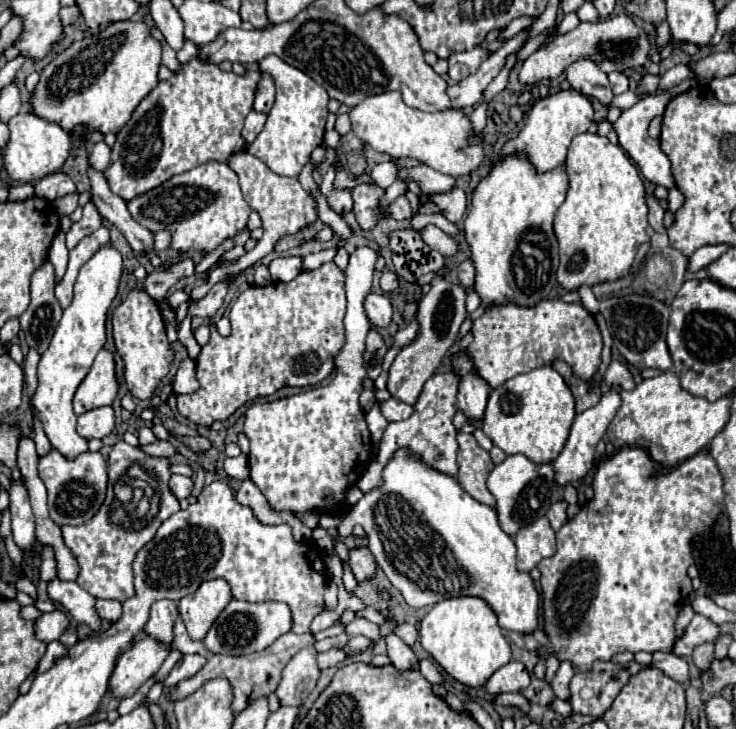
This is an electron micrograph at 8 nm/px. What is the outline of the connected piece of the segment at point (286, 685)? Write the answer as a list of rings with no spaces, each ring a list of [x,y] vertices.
[[[304,647],[284,667],[282,681],[276,689],[276,695],[280,697],[282,705],[298,707],[312,693],[322,673],[316,663],[316,657],[318,657],[318,651],[314,647]]]

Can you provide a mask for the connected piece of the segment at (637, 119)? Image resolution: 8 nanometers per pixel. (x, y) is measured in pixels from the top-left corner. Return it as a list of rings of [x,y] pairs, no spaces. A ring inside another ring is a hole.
[[[686,79],[686,81],[682,81],[680,85],[676,85],[674,89],[662,93],[662,95],[656,95],[656,97],[650,95],[650,97],[646,97],[646,99],[642,99],[642,101],[638,103],[638,111],[622,111],[622,115],[620,115],[618,121],[614,123],[614,129],[616,129],[618,139],[620,139],[620,147],[622,147],[622,149],[630,155],[630,159],[638,165],[638,169],[642,171],[642,175],[644,175],[650,183],[662,185],[662,187],[666,187],[666,189],[672,189],[672,187],[674,187],[674,175],[672,175],[672,169],[670,169],[670,159],[666,157],[666,153],[662,153],[660,141],[652,139],[652,137],[648,135],[648,123],[650,123],[656,115],[662,115],[662,113],[664,113],[666,105],[668,105],[668,101],[670,101],[672,97],[676,97],[676,95],[682,93],[682,91],[688,91],[692,85],[696,85],[696,81],[694,81],[694,79]]]

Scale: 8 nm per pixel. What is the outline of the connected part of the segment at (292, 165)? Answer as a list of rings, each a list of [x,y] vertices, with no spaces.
[[[276,55],[264,57],[260,71],[268,73],[276,85],[276,101],[268,113],[262,133],[248,145],[248,151],[264,161],[270,171],[284,177],[298,177],[302,167],[310,161],[310,153],[324,141],[324,125],[328,117],[328,93],[312,77],[300,69],[284,63]]]

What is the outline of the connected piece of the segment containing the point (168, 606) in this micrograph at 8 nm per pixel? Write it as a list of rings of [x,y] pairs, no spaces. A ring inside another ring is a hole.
[[[160,599],[150,607],[150,619],[146,623],[146,633],[158,641],[172,643],[172,625],[178,615],[178,603],[170,599]]]

